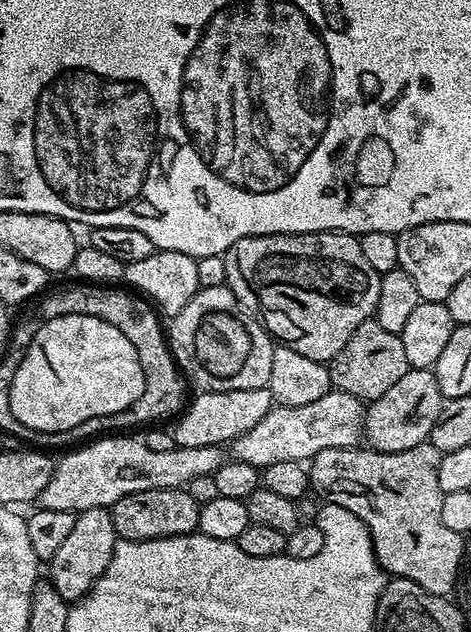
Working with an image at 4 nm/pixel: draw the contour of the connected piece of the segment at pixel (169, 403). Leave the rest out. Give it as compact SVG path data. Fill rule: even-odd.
M85 281L73 282L62 283L59 287L51 286L41 296L41 318L48 320L69 315L83 315L84 317L100 317L100 321L108 321L108 325L116 325L116 329L120 329L120 333L124 333L124 337L128 337L128 341L132 341L132 345L140 357L140 365L144 369L144 393L140 393L137 401L120 413L92 417L88 421L84 421L84 425L76 425L72 429L60 433L37 431L34 435L33 446L38 449L51 449L50 447L66 449L71 445L85 444L87 441L105 436L107 433L122 433L130 429L126 427L142 429L147 425L161 424L158 423L161 419L171 418L170 420L173 420L183 410L188 399L188 394L186 395L188 383L182 374L181 367L174 359L174 354L170 351L168 335L164 330L164 323L161 323L163 320L160 318L159 312L143 296L137 293L131 294L125 286Z

